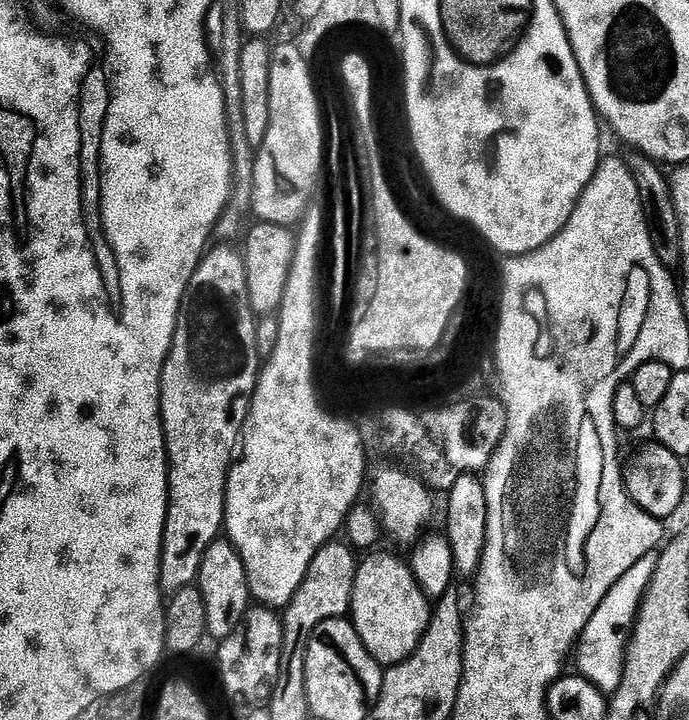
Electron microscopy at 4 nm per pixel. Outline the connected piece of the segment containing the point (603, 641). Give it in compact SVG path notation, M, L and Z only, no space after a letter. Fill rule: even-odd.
M655 555L643 556L626 574L622 574L622 584L618 586L615 595L618 598L620 610L615 612L615 603L606 601L606 608L598 608L596 615L592 616L590 622L584 627L578 641L578 647L574 652L574 664L578 667L579 675L589 680L592 685L599 688L605 694L611 694L618 690L618 686L624 677L624 659L628 653L628 643L632 636L640 607L644 603L644 596L652 584L652 575L656 572L657 557Z

